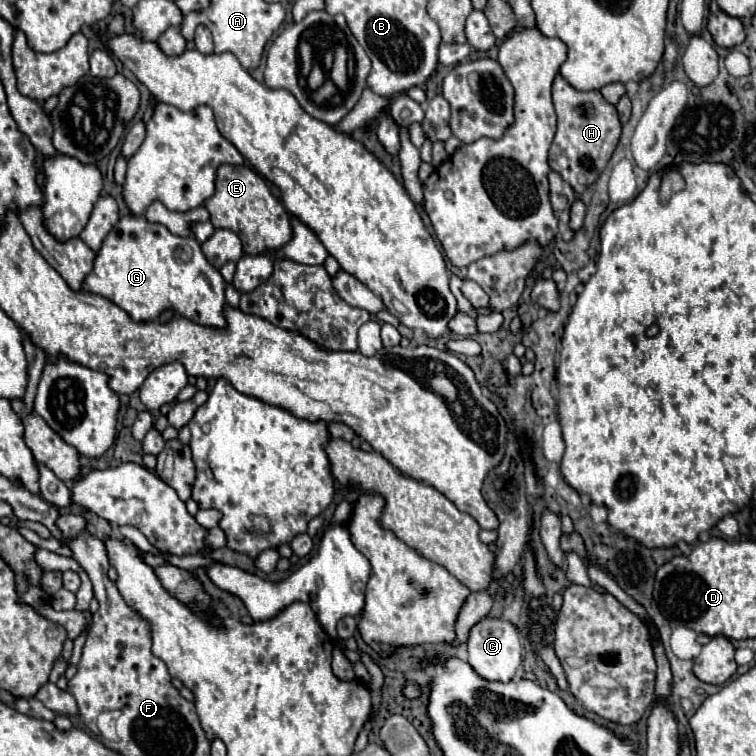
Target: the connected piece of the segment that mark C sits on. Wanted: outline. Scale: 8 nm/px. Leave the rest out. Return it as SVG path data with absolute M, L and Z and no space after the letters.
M485 617L483 621L479 621L467 639L467 651L469 651L469 659L467 663L475 669L475 673L479 673L479 677L487 679L487 681L501 681L507 683L515 677L517 669L521 667L521 639L517 629L513 627L513 623L503 621L503 619L493 619L493 617Z

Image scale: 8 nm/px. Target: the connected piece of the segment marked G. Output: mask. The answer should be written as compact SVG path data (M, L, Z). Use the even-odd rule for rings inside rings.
M125 215L119 219L119 223L111 229L111 233L103 239L103 245L93 261L93 271L83 281L83 291L113 301L117 307L127 311L133 321L151 321L157 319L157 315L163 309L173 309L183 317L207 327L225 327L223 289L225 279L215 267L209 265L209 261L201 251L201 245L193 237L177 237L169 233L169 229L163 227L161 223L151 223L145 217L137 215Z

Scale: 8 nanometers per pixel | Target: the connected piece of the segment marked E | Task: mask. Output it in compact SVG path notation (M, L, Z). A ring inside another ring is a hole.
M221 165L215 177L215 193L203 205L211 213L215 229L229 229L241 235L243 251L249 255L259 255L263 251L275 253L293 235L287 209L271 195L265 179L247 165Z

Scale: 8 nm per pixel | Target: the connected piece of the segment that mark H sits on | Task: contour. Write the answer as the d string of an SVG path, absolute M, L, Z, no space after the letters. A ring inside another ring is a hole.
M557 75L553 83L553 103L557 111L557 133L549 149L549 167L557 171L575 193L583 193L587 185L595 183L615 151L621 135L617 109L607 103L599 91L577 91L561 75ZM581 175L585 175L585 183L579 181Z

